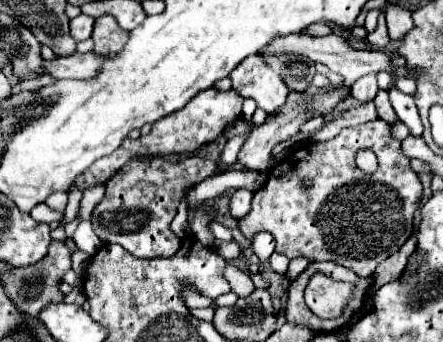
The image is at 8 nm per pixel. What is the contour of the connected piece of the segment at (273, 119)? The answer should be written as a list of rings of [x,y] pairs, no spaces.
[[[311,86],[311,88],[309,88],[307,92],[303,92],[303,94],[291,92],[289,98],[287,98],[287,104],[285,104],[287,110],[279,112],[277,116],[269,116],[263,126],[253,128],[253,132],[251,132],[249,138],[245,140],[245,146],[239,150],[239,156],[237,156],[239,164],[253,164],[253,170],[267,172],[267,170],[271,168],[271,164],[269,164],[269,152],[273,150],[275,144],[279,144],[279,142],[283,142],[283,140],[287,140],[287,138],[293,138],[293,136],[299,132],[299,128],[301,128],[301,124],[303,124],[305,120],[309,120],[309,118],[313,118],[313,116],[325,116],[325,114],[333,112],[333,110],[337,108],[337,104],[339,104],[341,100],[345,100],[347,96],[349,96],[349,88],[345,88],[345,86],[335,88],[335,90],[333,90],[333,88],[325,88],[325,90],[321,90],[321,92],[319,92],[319,88]]]

